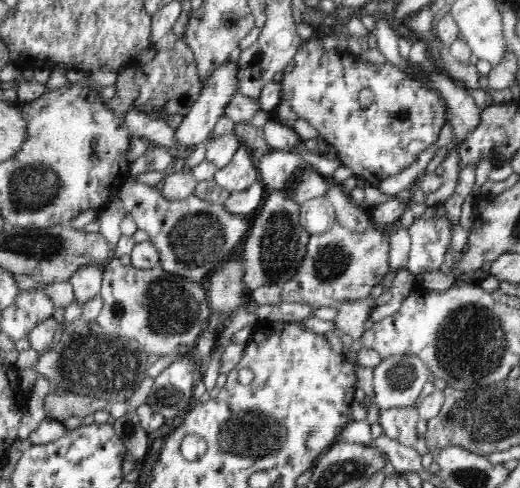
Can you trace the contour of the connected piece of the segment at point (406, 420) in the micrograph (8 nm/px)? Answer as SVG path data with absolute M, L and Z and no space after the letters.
M412 405L401 409L381 410L378 423L382 426L385 436L399 443L412 447L417 452L430 459L439 454L439 449L429 449L425 439L416 434L416 424L419 419L418 410Z

